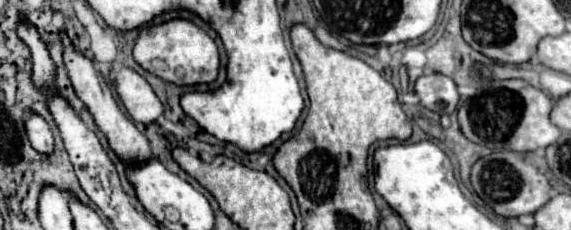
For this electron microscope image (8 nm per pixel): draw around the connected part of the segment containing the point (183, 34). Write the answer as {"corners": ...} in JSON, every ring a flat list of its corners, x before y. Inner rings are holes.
{"corners":[[173,19,163,25,143,29,133,47,133,59,145,71,161,77,167,83,175,83,179,87,211,83,217,79,217,73,219,73,219,51,217,51,215,41,203,29,183,19]]}

